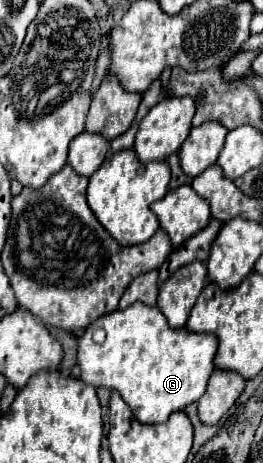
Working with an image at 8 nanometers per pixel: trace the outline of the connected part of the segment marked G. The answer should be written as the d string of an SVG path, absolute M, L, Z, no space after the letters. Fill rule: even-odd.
M134 303L124 311L114 311L96 319L78 339L78 365L82 369L82 381L94 387L104 385L116 389L122 399L130 405L134 417L140 423L158 425L164 423L172 413L184 411L186 405L196 403L208 385L214 371L214 355L218 349L218 337L210 333L192 333L186 327L172 329L164 313L156 305Z

